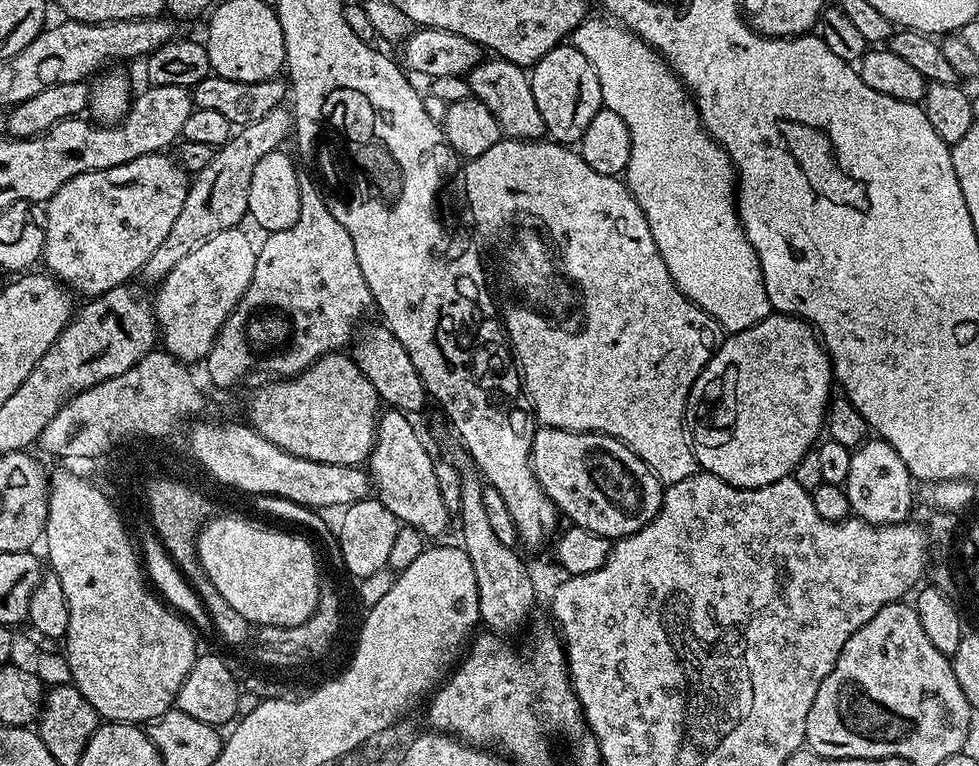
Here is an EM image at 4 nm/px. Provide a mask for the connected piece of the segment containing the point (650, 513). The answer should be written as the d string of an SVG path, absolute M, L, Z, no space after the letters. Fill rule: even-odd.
M537 427L532 439L532 469L542 490L556 503L563 515L565 512L572 519L569 521L575 527L604 536L610 542L645 528L659 514L664 501L665 485L652 473L650 466L646 466L646 462L642 462L642 458L638 458L630 446L601 432L571 432L561 428Z

